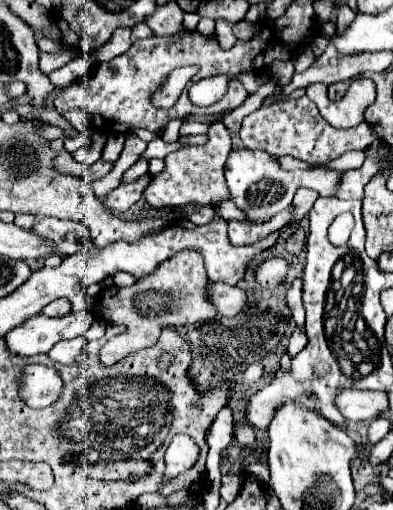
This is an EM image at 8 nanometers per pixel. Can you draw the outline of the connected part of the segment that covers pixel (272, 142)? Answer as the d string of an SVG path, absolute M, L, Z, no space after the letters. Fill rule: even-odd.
M307 96L297 100L279 100L273 106L255 110L243 120L239 136L245 148L263 148L273 156L289 154L311 166L327 164L349 150L365 150L373 140L377 140L375 132L367 122L361 122L359 126L347 130L331 128L331 124L327 124L327 120L319 116L317 106Z

